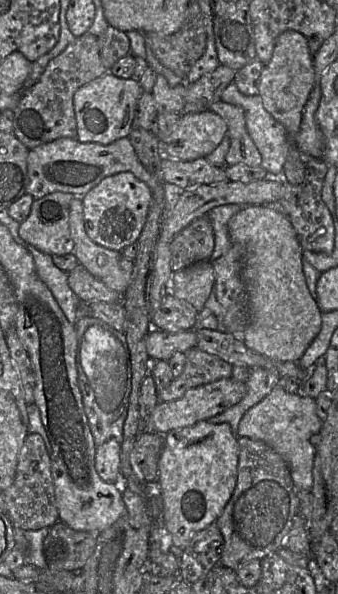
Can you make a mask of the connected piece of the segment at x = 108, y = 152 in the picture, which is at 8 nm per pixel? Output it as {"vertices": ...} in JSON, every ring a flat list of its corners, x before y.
{"vertices":[[62,137,29,149,26,193,34,199,54,192,70,193,82,198,102,179,120,172,133,173,147,184,151,192,160,182,163,182,142,165,128,137,120,138,108,145]]}

